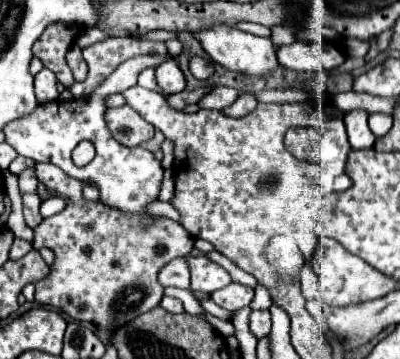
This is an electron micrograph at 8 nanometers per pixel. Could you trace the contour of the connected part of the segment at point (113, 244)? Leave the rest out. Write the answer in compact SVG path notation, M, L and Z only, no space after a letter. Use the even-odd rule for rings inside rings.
M51 162L37 164L35 174L51 192L73 200L73 204L63 212L45 218L37 228L33 228L33 248L40 250L44 246L55 252L51 274L35 284L35 300L65 312L73 320L93 322L103 332L113 332L137 314L155 308L163 298L163 286L157 280L161 266L177 256L191 254L193 236L179 222L165 216L127 216L115 208L103 206L101 202L83 200L81 182ZM77 234L87 236L77 240ZM129 288L131 302L127 302Z

